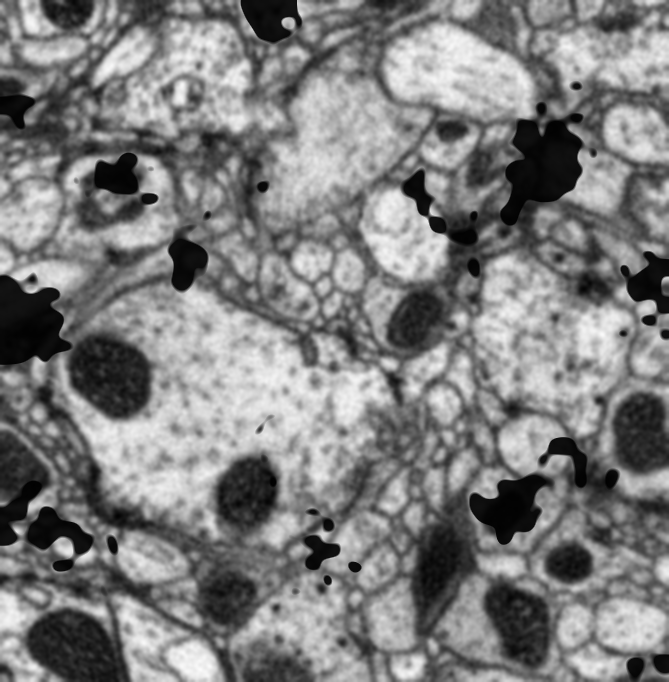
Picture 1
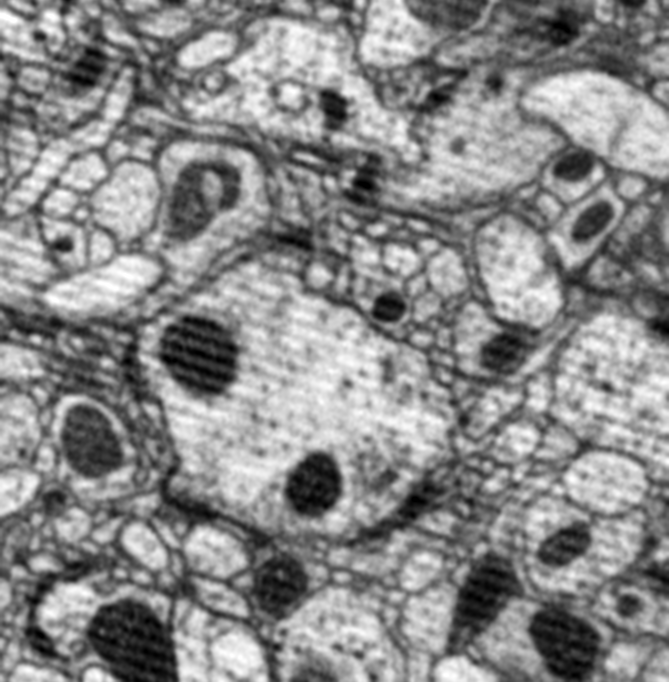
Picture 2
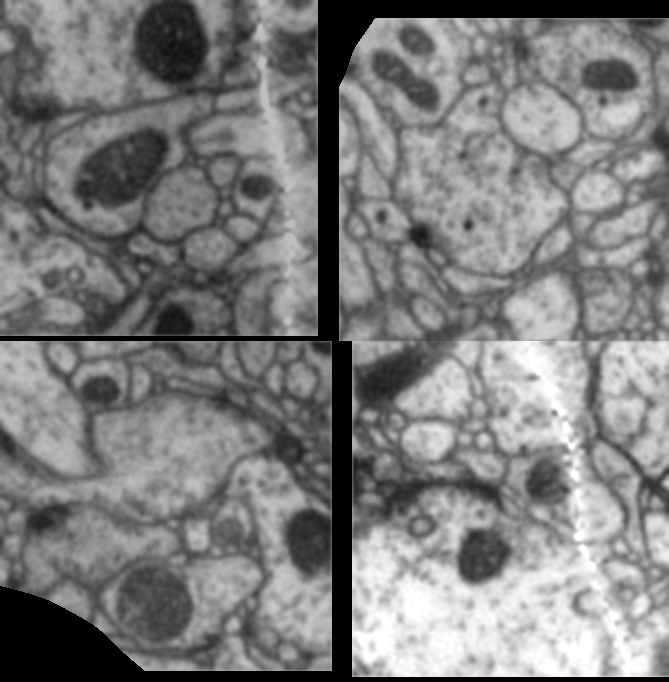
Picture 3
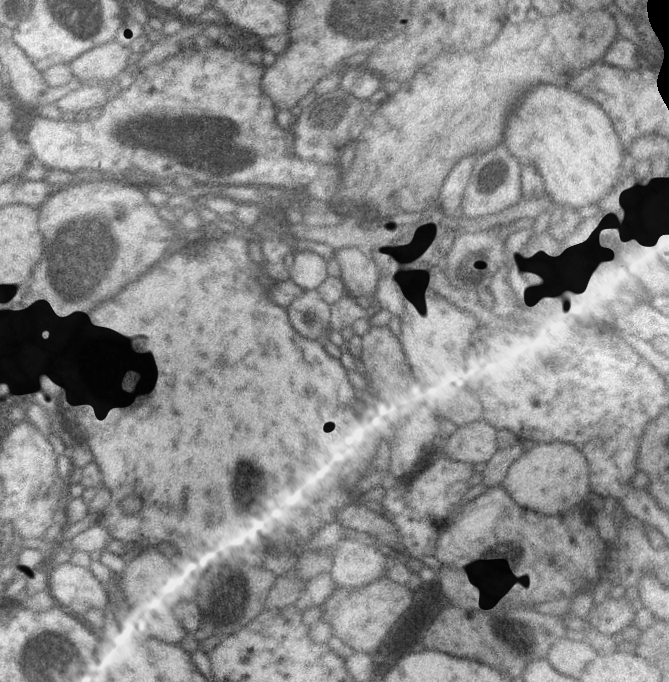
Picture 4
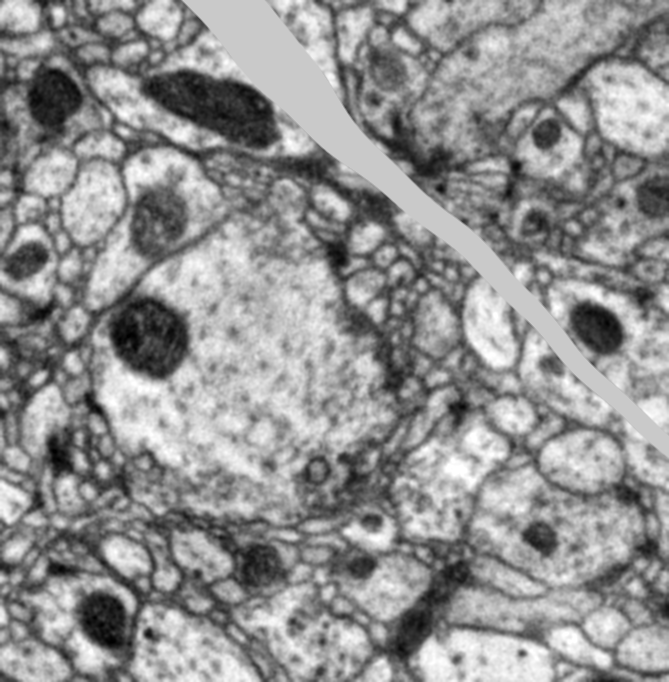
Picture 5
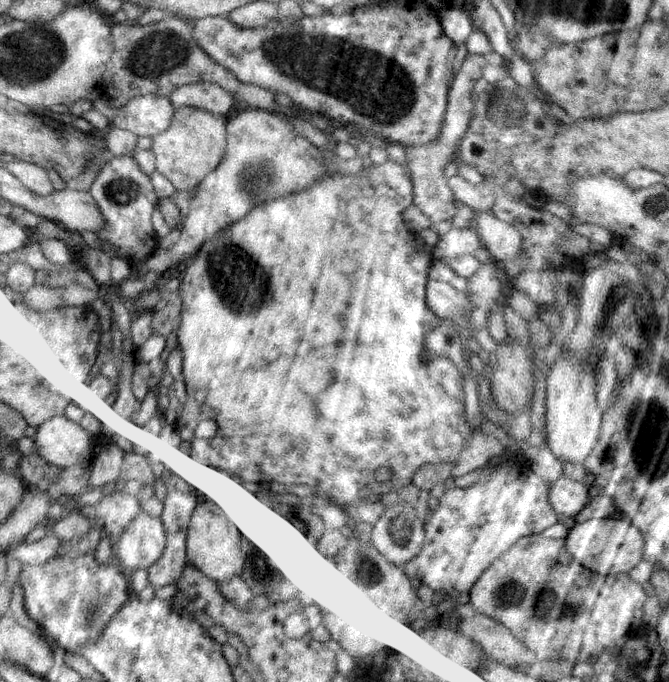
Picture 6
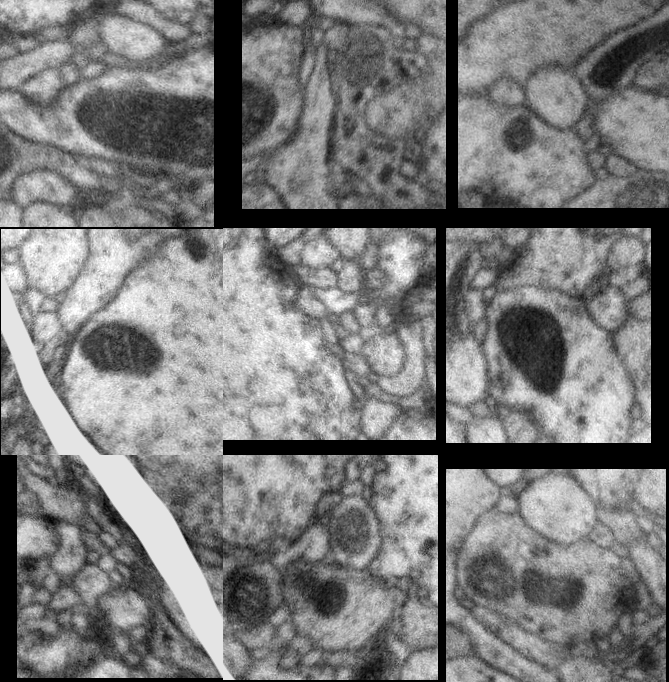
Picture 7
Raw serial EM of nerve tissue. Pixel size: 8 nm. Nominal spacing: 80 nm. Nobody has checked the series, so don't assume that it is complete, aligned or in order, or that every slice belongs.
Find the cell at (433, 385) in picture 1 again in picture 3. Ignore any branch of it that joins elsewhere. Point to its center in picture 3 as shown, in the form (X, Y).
(599, 192)

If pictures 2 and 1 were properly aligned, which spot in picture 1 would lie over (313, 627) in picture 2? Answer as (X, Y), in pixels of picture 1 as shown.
(270, 637)

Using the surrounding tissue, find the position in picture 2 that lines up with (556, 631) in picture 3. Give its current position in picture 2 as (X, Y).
(219, 440)

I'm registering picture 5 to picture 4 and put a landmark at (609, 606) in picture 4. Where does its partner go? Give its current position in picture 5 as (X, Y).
(649, 577)

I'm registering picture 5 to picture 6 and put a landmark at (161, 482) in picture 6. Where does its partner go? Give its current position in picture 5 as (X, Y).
(132, 518)

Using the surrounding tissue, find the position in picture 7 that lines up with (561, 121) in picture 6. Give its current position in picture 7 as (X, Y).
(414, 46)

